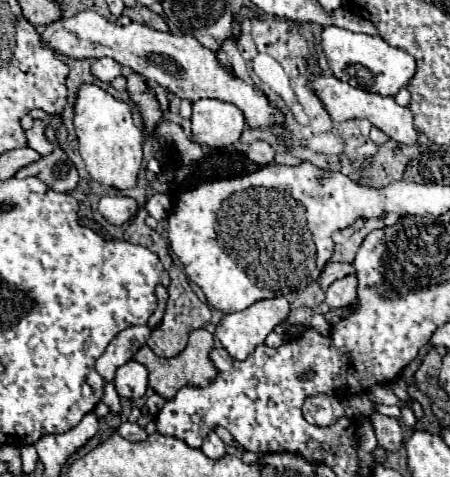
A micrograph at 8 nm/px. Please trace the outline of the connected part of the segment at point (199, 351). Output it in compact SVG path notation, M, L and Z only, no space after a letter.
M198 328L190 334L190 340L188 340L188 346L174 358L160 358L156 356L148 346L142 346L134 360L144 364L148 368L148 384L166 400L170 400L172 396L176 396L176 392L182 388L182 386L208 386L214 378L216 378L216 368L214 364L210 362L208 354L214 346L214 340L212 340L212 334L206 330L206 328Z

